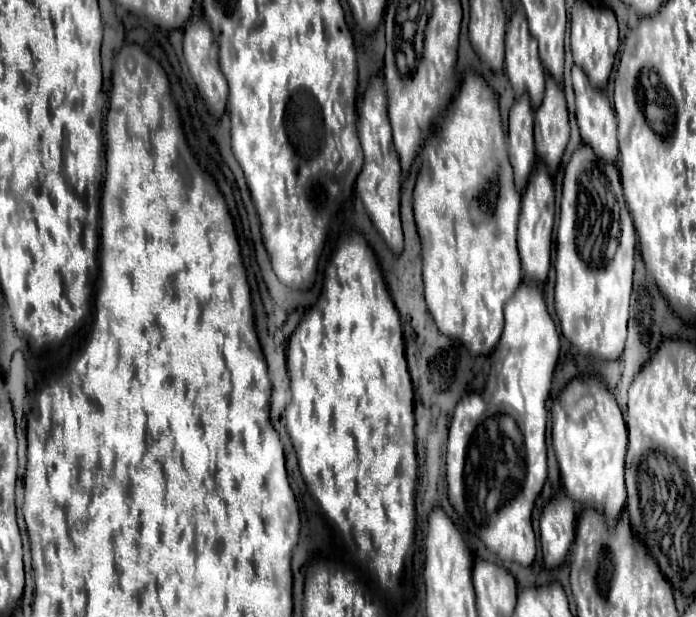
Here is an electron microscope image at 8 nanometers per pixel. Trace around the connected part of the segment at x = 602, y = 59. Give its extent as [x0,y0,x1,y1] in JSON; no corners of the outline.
[571,2,619,88]

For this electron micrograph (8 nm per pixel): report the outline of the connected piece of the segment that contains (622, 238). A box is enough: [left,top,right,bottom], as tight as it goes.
[555,146,637,360]

